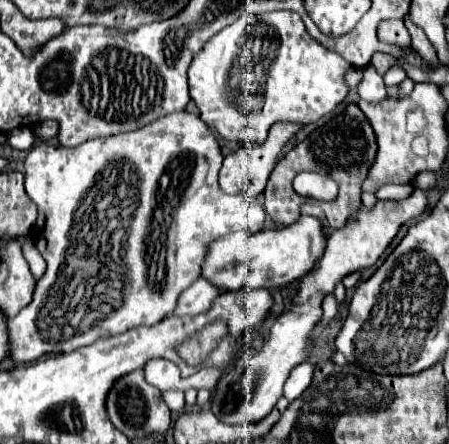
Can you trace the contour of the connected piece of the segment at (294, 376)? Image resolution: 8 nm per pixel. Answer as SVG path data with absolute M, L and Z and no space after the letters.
M306 361L306 363L300 363L298 367L292 369L292 373L290 373L290 377L288 377L286 385L284 385L284 397L288 401L298 399L306 391L306 387L310 385L310 381L314 377L314 367L316 367L314 363Z

